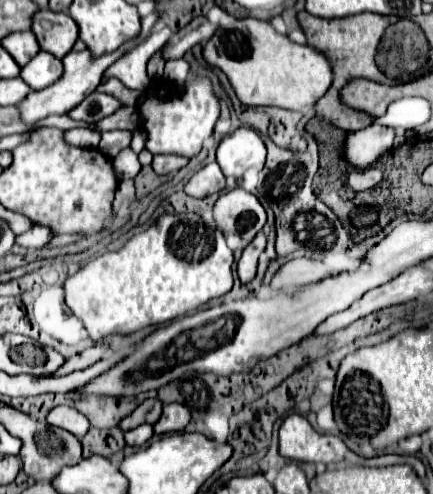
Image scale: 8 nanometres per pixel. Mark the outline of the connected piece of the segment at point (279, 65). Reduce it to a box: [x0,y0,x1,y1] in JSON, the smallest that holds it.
[204,17,332,111]

